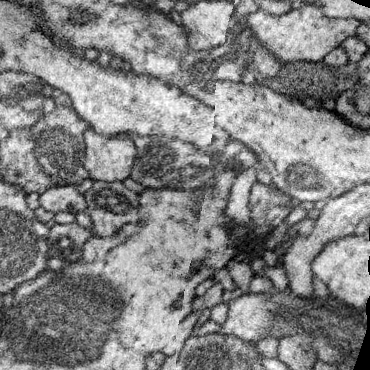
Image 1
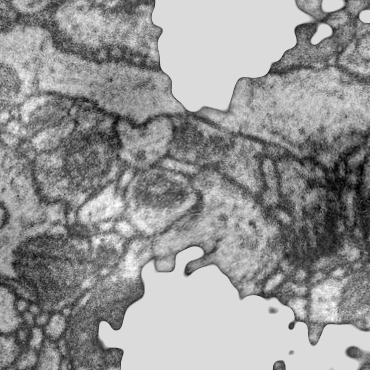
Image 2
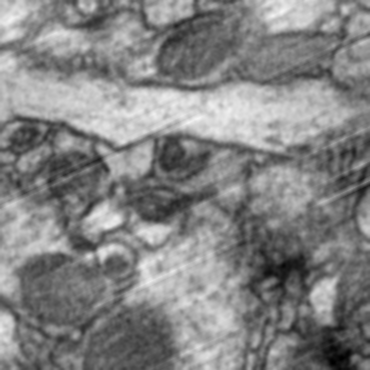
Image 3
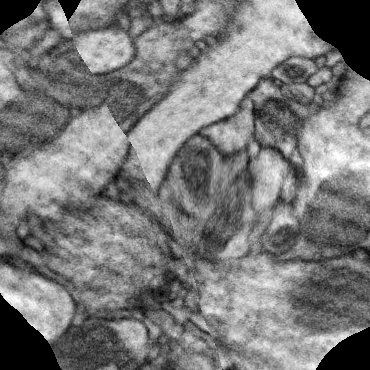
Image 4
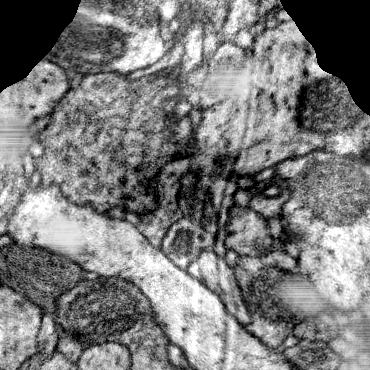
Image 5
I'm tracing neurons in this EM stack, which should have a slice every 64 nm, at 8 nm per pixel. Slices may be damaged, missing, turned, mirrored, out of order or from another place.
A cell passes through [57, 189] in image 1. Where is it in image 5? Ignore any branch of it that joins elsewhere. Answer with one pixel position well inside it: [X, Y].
[245, 232]

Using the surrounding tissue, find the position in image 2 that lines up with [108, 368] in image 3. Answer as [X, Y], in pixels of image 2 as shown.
[89, 343]

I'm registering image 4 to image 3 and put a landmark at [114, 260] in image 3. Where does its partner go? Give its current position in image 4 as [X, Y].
[284, 233]

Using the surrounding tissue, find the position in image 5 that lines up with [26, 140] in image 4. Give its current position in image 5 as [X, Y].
[30, 259]

